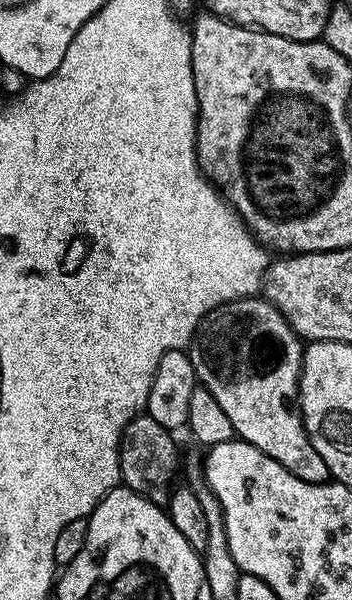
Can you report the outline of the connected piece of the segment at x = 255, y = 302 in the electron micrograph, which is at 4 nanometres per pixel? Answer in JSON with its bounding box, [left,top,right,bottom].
[188,296,331,484]

